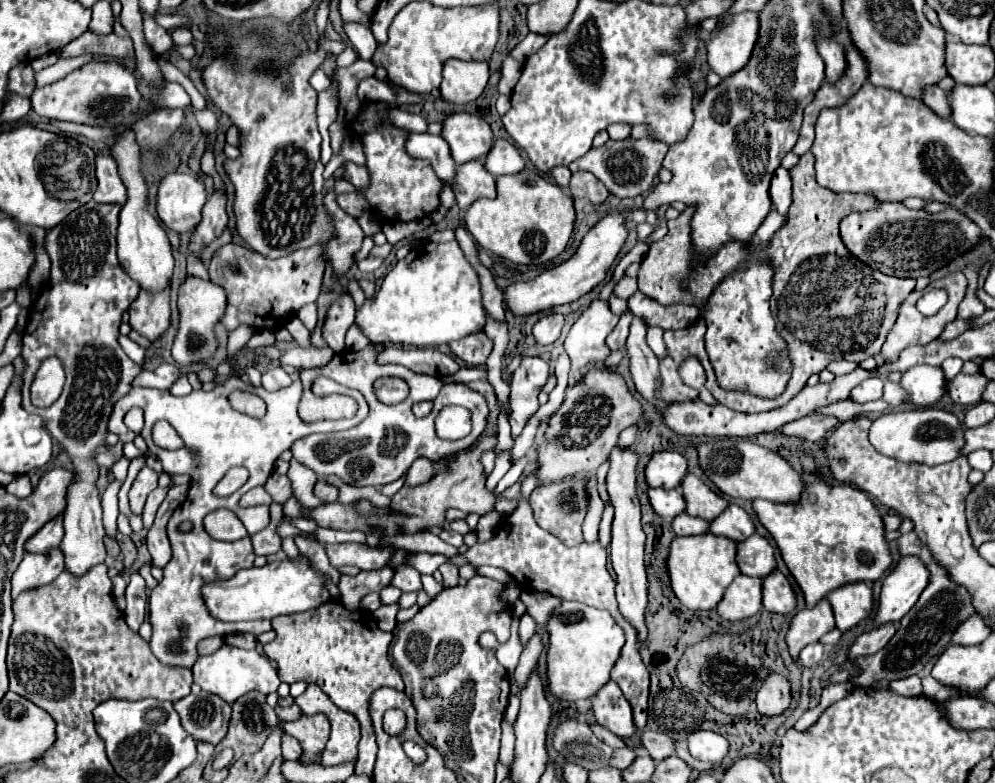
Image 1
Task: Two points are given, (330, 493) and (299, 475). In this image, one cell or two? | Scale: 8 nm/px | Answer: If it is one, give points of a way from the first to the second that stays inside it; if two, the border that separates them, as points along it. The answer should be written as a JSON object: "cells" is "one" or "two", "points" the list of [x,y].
{"cells":"two","points":[[320,477],[317,480],[316,485],[313,486],[313,494],[319,500],[322,500],[324,503]]}

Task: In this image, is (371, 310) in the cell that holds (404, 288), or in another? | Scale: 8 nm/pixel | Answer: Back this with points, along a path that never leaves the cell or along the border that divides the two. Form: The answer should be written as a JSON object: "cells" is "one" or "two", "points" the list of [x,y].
{"cells":"one","points":[[391,299]]}

